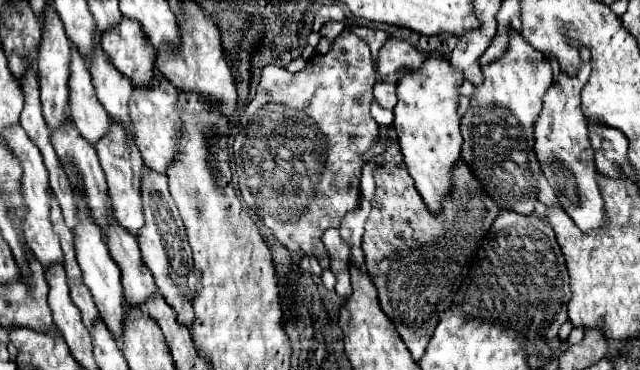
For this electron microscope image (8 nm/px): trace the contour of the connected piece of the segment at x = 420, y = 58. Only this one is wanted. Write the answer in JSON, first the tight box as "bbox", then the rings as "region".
{"bbox":[378,38,426,84],"region":[[[388,38],[388,42],[380,48],[380,56],[378,56],[378,74],[382,82],[390,82],[396,84],[398,82],[398,74],[402,70],[418,70],[424,64],[426,56],[416,50],[412,44],[398,40],[398,38]]]}

